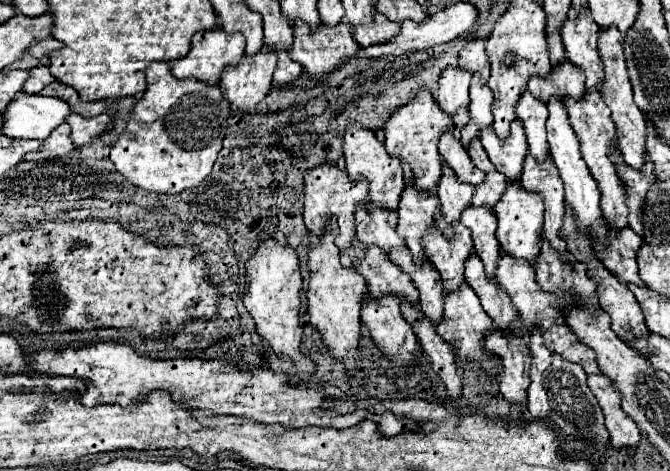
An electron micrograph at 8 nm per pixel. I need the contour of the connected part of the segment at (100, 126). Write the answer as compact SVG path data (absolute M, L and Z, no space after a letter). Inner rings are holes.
M68 114L66 116L66 122L70 124L72 132L72 140L74 140L74 146L80 148L82 144L90 142L92 138L100 136L110 124L112 124L112 118L108 114L100 114L96 118L84 118L80 114Z

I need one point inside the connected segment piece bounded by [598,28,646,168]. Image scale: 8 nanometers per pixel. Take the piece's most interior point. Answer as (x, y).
(616, 90)

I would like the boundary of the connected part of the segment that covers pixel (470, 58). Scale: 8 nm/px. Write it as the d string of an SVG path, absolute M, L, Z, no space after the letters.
M476 38L476 40L468 42L460 50L458 64L462 68L468 68L470 72L480 72L482 74L482 82L488 82L488 76L490 76L490 60L488 60L488 54L484 50L484 40Z

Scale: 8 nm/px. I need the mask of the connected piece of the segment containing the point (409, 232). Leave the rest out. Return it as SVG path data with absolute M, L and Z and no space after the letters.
M404 166L404 190L398 202L398 236L406 240L406 246L410 248L414 260L418 264L426 262L426 256L420 248L420 238L428 230L436 226L436 214L438 214L438 196L434 192L416 190L414 188L414 176L408 166Z

